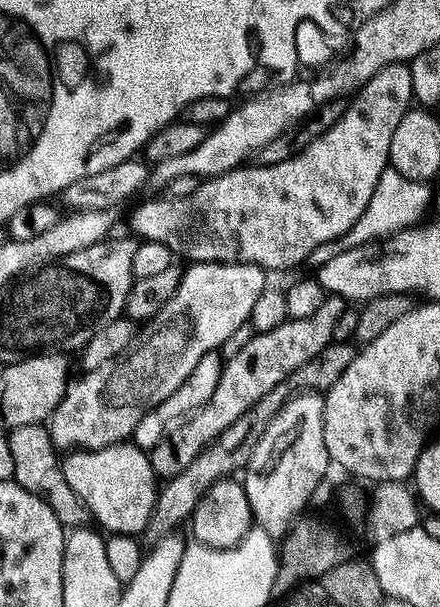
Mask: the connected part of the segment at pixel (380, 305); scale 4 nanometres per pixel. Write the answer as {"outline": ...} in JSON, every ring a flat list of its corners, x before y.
{"outline":[[386,294,362,303,354,339,350,342,332,340,325,348,321,348,321,352,317,352,317,356,313,356,313,360,305,360,305,364,301,364,301,368,297,368,297,372,293,372,288,378,281,380,281,384,277,384,277,388,269,391,269,398,273,400,273,410,280,410,292,396,300,392,325,392,333,384,337,384,341,372,345,372,345,368,349,368,349,364,353,364,360,349,369,345,373,340,377,340,377,336,381,336,381,332,385,332,385,328,390,328,396,320,401,320,401,316,405,316,405,312,409,312,411,309,413,309,413,298,409,294]]}

